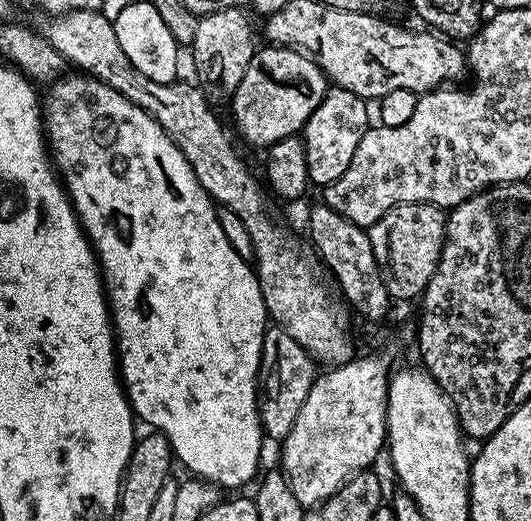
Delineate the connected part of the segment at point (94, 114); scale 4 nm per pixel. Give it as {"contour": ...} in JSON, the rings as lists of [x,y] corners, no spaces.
{"contour":[[[84,73],[66,74],[58,78],[43,95],[43,130],[51,152],[55,170],[68,194],[69,202],[77,215],[81,228],[93,244],[97,262],[101,268],[101,278],[115,336],[115,350],[119,360],[119,374],[129,399],[129,406],[138,420],[150,423],[154,432],[165,436],[173,451],[176,462],[182,463],[189,470],[188,474],[200,477],[206,483],[215,483],[222,489],[241,487],[244,483],[252,484],[258,478],[257,466],[261,463],[261,413],[257,405],[259,384],[257,375],[261,371],[261,346],[267,326],[267,312],[261,286],[257,280],[257,272],[244,259],[231,249],[231,241],[223,233],[219,225],[217,207],[209,194],[201,188],[187,157],[175,145],[173,138],[146,113],[139,105],[132,103],[123,93],[108,87],[99,79],[94,79]]]}

